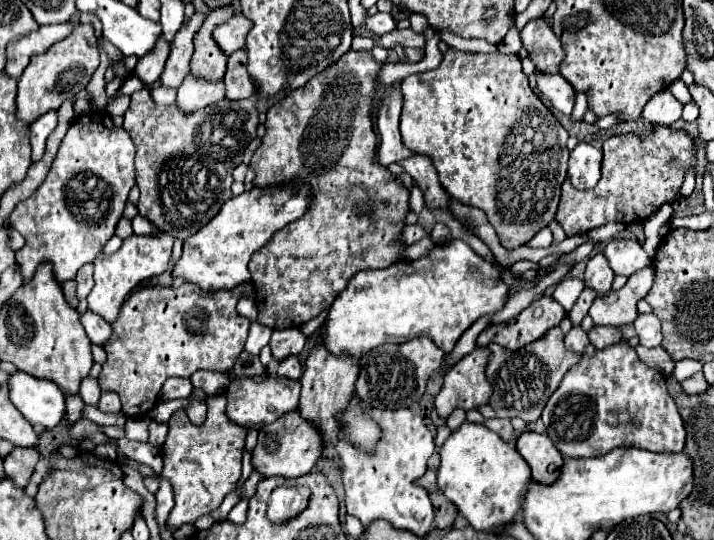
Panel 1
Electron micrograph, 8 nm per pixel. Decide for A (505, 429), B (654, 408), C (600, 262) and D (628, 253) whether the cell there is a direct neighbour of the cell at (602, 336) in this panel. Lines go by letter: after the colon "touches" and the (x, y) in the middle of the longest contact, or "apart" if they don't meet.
A: apart
B: touches (610, 344)
C: apart
D: apart

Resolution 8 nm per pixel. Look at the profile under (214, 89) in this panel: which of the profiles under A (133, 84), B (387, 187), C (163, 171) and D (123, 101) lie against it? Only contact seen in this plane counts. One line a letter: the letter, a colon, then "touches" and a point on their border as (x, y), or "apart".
A: apart
B: apart
C: touches (198, 108)
D: apart

